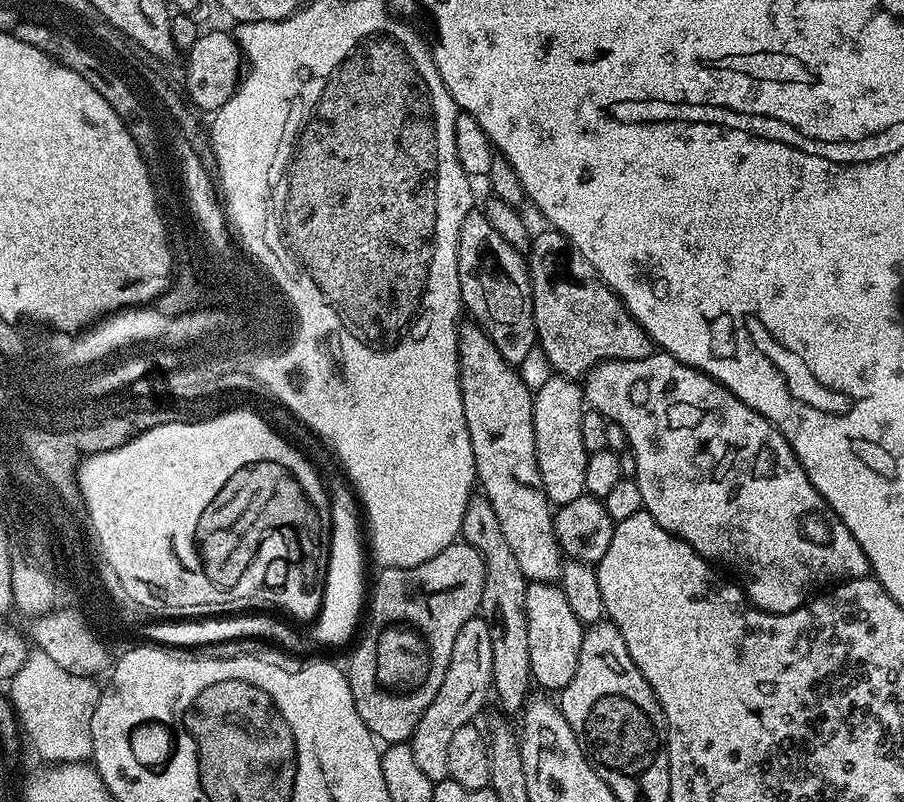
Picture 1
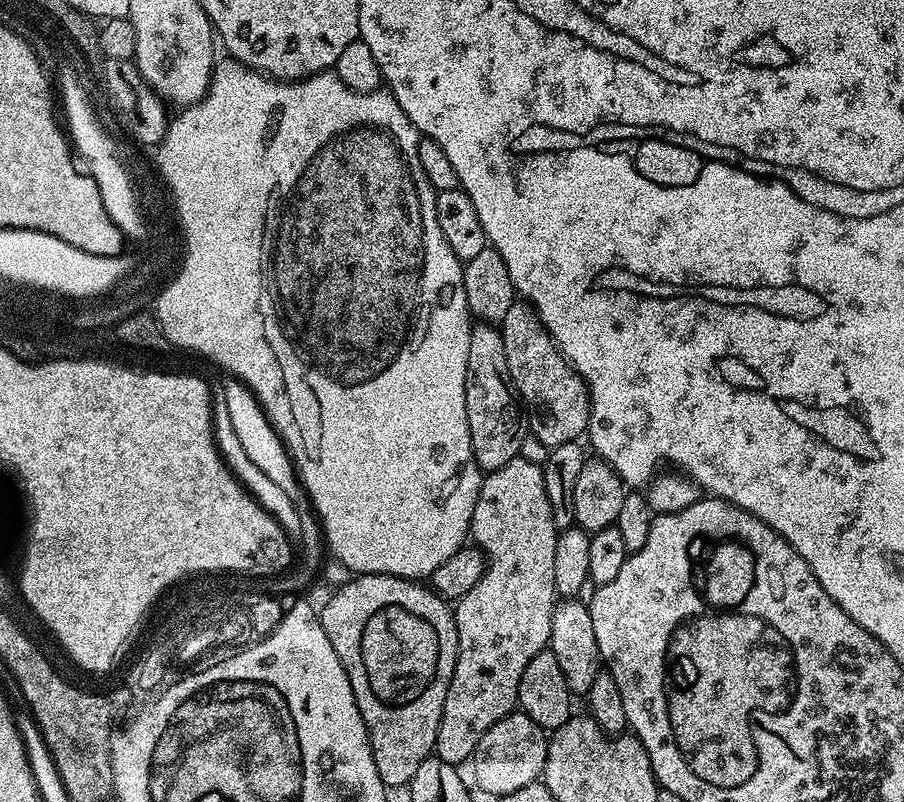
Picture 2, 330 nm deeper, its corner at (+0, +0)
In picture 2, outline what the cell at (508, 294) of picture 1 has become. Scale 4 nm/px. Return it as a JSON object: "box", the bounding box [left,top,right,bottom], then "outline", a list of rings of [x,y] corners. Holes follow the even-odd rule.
{"box":[464,322,529,474],"outline":[[[476,322],[470,334],[470,350],[464,365],[464,422],[466,425],[466,444],[470,456],[476,459],[481,473],[487,474],[506,466],[506,462],[520,455],[522,438],[529,435],[526,409],[518,390],[510,378],[510,366],[506,366],[506,346],[502,346],[502,334],[492,322]]]}

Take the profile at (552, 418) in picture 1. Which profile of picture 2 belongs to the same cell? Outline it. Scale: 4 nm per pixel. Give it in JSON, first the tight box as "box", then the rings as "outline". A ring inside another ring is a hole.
{"box":[434,455,558,766],"outline":[[[518,455],[480,480],[470,536],[484,553],[488,568],[478,586],[454,604],[458,658],[434,749],[442,762],[460,766],[463,760],[471,761],[482,734],[517,707],[520,679],[530,658],[549,647],[552,612],[558,603],[554,586],[557,535],[541,465]]]}

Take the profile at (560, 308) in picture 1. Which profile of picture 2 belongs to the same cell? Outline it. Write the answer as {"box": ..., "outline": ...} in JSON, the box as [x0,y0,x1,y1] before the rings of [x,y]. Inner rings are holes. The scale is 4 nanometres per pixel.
{"box":[498,302,592,450],"outline":[[[527,302],[514,303],[510,310],[506,310],[506,318],[498,321],[498,327],[502,346],[506,346],[510,378],[526,409],[531,439],[538,439],[549,450],[571,440],[579,441],[587,433],[592,410],[588,384],[576,373],[552,335],[545,330],[536,309]]]}

